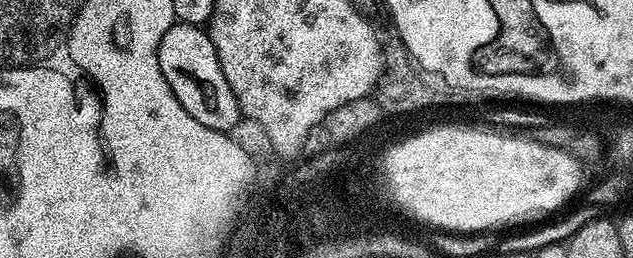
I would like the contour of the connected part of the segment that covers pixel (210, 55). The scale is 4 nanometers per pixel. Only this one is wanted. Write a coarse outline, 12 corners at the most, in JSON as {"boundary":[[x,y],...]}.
{"boundary":[[174,23],[159,47],[177,102],[218,132],[239,103],[200,25]]}

